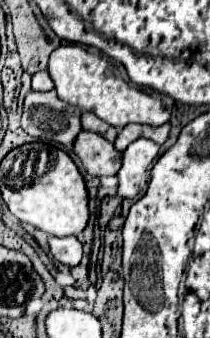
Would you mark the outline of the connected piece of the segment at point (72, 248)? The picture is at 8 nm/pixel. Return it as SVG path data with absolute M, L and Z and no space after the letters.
M50 237L50 253L60 263L74 267L82 259L82 243L76 237Z

